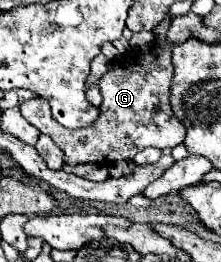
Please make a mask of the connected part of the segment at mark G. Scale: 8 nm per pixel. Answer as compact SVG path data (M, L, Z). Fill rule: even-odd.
M167 17L153 33L157 37L157 45L147 55L131 55L121 57L111 63L109 73L103 75L99 81L101 89L101 105L99 105L99 117L83 129L67 129L59 125L51 117L51 107L43 97L25 101L19 109L23 117L35 125L43 135L49 135L65 153L67 165L79 165L79 163L115 163L121 159L133 159L137 151L143 151L145 147L157 147L157 149L173 149L177 147L183 137L185 129L175 119L173 109L169 105L169 87L171 87L171 47L163 41L163 35L167 33L167 27L171 23L171 17Z

